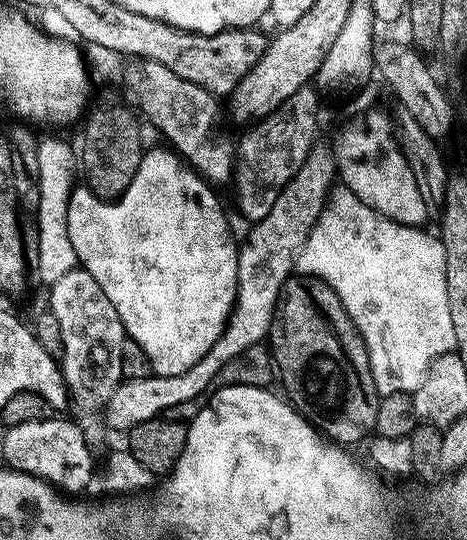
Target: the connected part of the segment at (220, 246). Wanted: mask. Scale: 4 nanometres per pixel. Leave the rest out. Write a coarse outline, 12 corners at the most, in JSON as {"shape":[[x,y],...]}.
{"shape":[[144,150],[125,193],[71,192],[69,241],[152,372],[235,305],[212,184]]}

